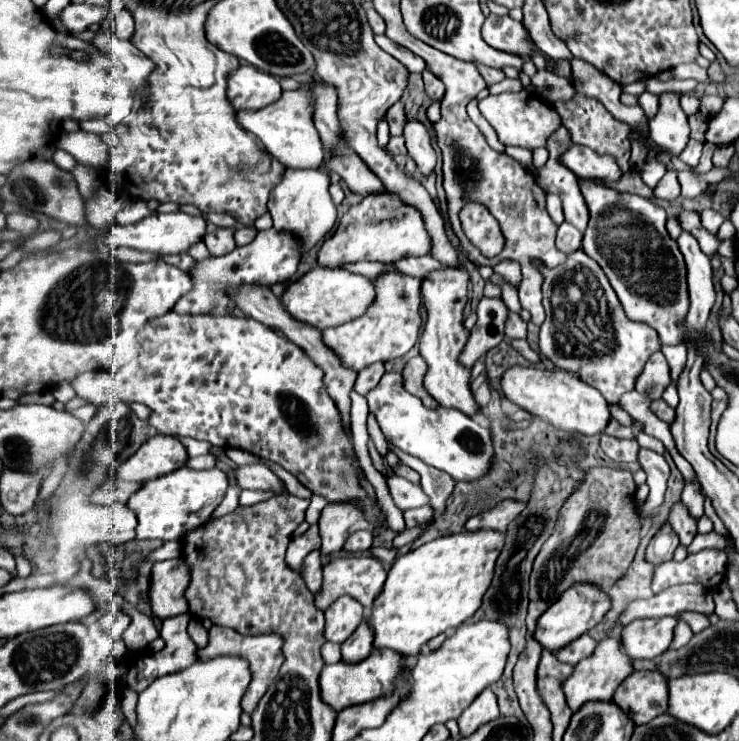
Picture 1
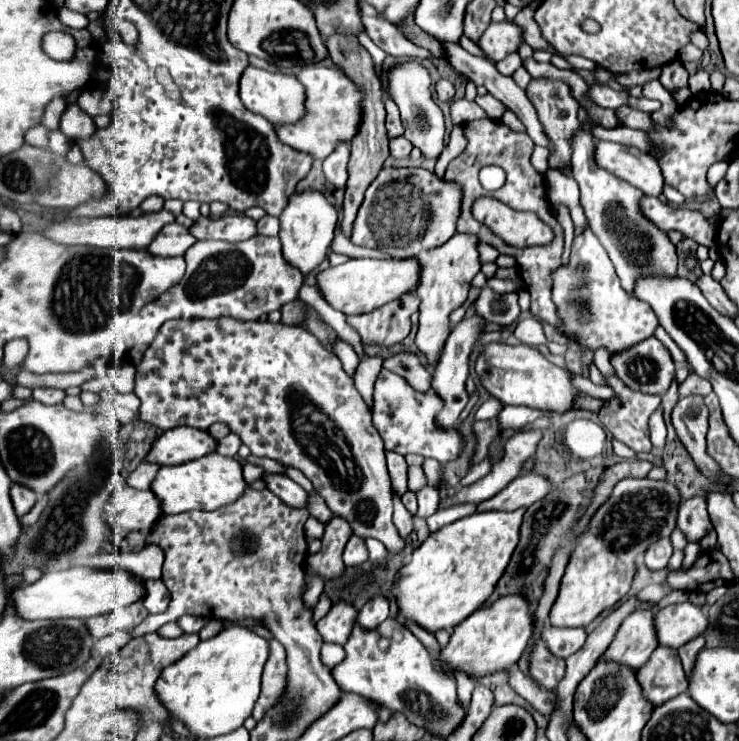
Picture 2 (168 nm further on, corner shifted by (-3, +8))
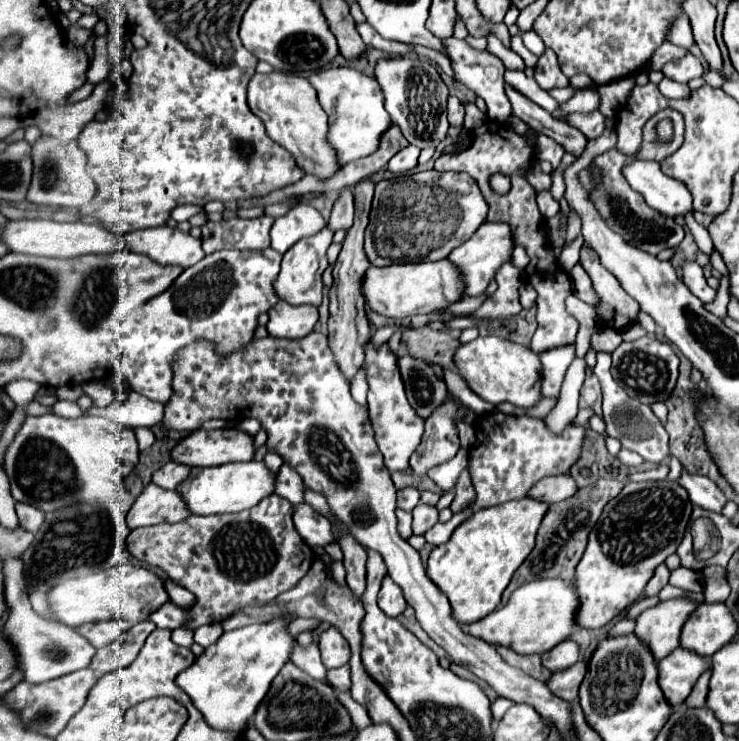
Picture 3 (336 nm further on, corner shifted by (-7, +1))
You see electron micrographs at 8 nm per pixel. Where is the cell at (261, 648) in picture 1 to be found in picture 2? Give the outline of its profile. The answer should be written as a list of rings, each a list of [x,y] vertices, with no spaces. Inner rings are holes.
[[[271,640],[269,642],[269,648],[271,648],[271,654],[269,654],[269,660],[265,664],[265,670],[263,670],[263,684],[261,684],[261,696],[255,704],[255,710],[253,710],[253,718],[259,722],[265,712],[277,704],[277,700],[283,696],[285,692],[285,684],[287,684],[287,664],[285,664],[285,648],[277,642],[277,640]]]

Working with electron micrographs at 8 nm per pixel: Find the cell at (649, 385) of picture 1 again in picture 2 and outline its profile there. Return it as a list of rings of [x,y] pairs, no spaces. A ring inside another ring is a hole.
[[[655,336],[611,356],[611,366],[629,388],[645,394],[661,396],[675,376],[671,354]]]

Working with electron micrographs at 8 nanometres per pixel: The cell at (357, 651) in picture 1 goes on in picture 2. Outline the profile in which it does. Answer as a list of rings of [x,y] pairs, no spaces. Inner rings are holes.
[[[375,594],[361,610],[359,610],[359,624],[363,628],[377,628],[389,616],[389,598]]]

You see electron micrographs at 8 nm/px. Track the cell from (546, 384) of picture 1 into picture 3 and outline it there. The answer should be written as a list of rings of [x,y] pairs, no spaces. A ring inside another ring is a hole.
[[[477,337],[475,341],[465,343],[457,349],[455,363],[457,363],[459,375],[469,383],[469,387],[481,399],[493,405],[511,403],[515,407],[531,409],[543,399],[541,385],[539,385],[543,365],[529,347],[511,343],[499,337]]]

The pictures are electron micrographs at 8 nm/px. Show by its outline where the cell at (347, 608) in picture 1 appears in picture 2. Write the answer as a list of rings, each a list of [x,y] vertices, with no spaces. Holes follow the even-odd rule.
[[[339,602],[329,610],[325,618],[317,622],[317,632],[321,634],[323,642],[345,646],[345,640],[351,634],[355,618],[357,618],[357,610],[345,602]]]

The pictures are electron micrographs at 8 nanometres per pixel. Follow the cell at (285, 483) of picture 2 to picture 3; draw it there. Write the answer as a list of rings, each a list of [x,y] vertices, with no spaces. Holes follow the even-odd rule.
[[[309,503],[293,505],[293,523],[309,547],[327,545],[333,541],[329,519],[319,515]]]

